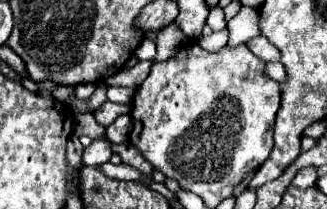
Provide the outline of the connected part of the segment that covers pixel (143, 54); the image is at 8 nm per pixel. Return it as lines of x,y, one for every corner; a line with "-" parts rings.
144,38
135,50
135,56
139,61
154,59
156,55
156,46
152,41

